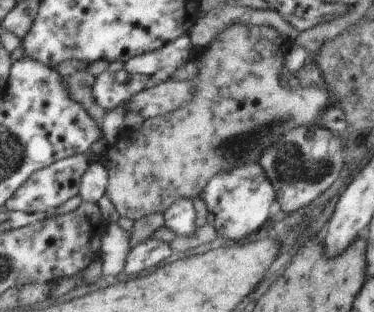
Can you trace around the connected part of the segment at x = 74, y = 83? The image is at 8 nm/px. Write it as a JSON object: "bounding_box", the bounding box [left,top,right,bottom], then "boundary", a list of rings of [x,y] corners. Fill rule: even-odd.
{"bounding_box":[65,70,109,128],"boundary":[[[86,70],[77,72],[71,76],[65,76],[65,82],[73,94],[73,98],[87,110],[103,128],[105,124],[105,116],[109,114],[103,106],[97,104],[95,100],[94,87],[96,84],[97,76],[90,74]]]}

